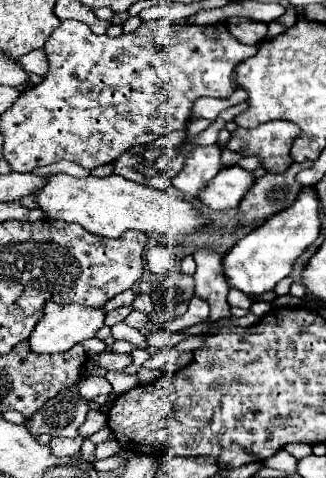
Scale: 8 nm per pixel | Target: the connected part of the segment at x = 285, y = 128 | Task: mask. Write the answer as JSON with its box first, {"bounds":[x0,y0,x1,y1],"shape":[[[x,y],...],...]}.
{"bounds":[227,120,299,172],"shape":[[[273,120],[261,124],[257,128],[237,128],[227,142],[227,148],[233,152],[243,152],[245,156],[257,154],[263,160],[263,168],[267,172],[285,172],[293,160],[289,158],[289,148],[299,128],[293,122]]]}

